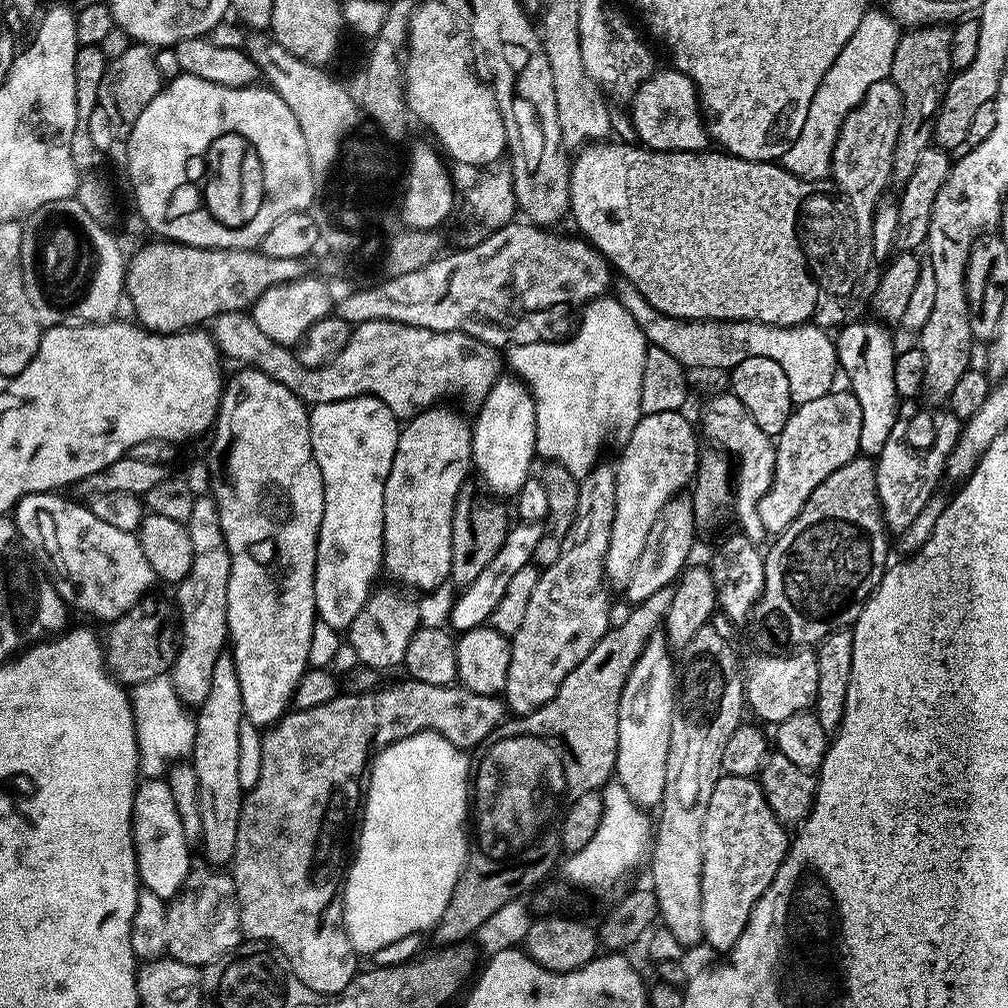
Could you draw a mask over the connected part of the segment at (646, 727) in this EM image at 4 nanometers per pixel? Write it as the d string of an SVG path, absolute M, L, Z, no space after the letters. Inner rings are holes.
M663 635L651 636L638 662L634 662L626 686L622 686L618 706L618 754L614 776L642 810L655 809L666 790L666 758L678 687L678 668L671 654Z

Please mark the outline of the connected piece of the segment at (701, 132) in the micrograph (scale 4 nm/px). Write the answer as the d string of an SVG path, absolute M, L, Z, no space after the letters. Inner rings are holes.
M662 68L642 81L630 101L630 115L639 143L654 152L705 151L710 144L710 128L694 82L676 68Z

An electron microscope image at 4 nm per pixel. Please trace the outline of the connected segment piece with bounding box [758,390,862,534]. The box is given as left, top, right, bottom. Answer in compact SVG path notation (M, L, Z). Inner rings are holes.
M833 390L827 392L822 398L814 398L814 402L795 405L786 422L782 426L779 436L775 437L776 457L774 458L774 470L772 471L772 485L770 490L758 502L758 518L762 518L762 526L765 533L779 534L798 518L802 506L806 506L806 498L838 470L838 466L846 466L846 462L853 460L860 452L858 446L858 434L862 431L862 406L858 406L858 398L854 398L851 390Z

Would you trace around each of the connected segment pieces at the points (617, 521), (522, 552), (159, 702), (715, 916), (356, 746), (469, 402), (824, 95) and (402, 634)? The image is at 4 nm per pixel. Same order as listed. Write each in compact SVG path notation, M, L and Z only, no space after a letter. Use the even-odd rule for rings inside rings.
M683 411L641 415L630 438L623 441L624 453L614 464L616 505L604 563L607 583L613 589L627 589L630 574L634 574L634 566L638 566L638 554L642 554L642 546L646 546L646 538L650 535L650 526L654 526L654 518L662 514L662 506L666 506L672 496L681 495L693 483L698 447L696 432L684 415Z
M516 522L509 527L506 542L502 542L502 550L498 550L498 554L494 554L490 566L486 566L486 570L482 570L482 574L478 574L478 578L474 578L474 582L464 588L459 593L460 597L452 604L452 613L449 614L447 623L457 633L468 632L471 628L479 628L488 621L494 606L498 606L498 601L502 598L506 585L510 583L510 577L517 570L522 570L522 566L533 563L532 555L534 550L538 550L538 542L542 542L544 529L543 523Z
M171 675L150 678L150 682L135 685L130 695L140 751L140 772L147 778L158 779L173 764L187 761L191 757L196 737L196 718L178 698Z
M721 775L712 784L710 802L706 806L704 819L704 853L702 854L702 934L703 943L709 944L716 952L727 954L738 942L758 898L774 882L778 866L788 853L790 832L770 810L760 788L759 779L751 776Z
M411 678L400 680L389 688L380 686L375 691L358 693L356 695L341 694L335 696L330 702L322 706L314 706L310 710L301 708L289 711L280 717L263 733L262 742L262 771L258 773L258 782L253 788L247 789L246 795L240 802L240 817L238 818L238 830L234 842L234 854L230 865L230 875L236 887L236 897L240 907L240 931L249 941L267 942L273 944L290 962L290 966L310 990L322 993L323 996L335 996L348 990L348 983L358 974L356 960L358 954L352 949L350 938L344 929L344 881L350 867L350 853L354 848L354 833L358 828L358 813L366 799L368 787L368 774L372 761L386 746L398 742L407 736L413 736L419 732L436 732L445 736L455 748L465 750L475 749L483 744L484 739L500 727L506 716L506 705L500 696L483 696L474 694L470 689L456 684L446 686L430 686L430 682L418 682Z
M247 311L223 312L210 324L210 335L216 341L216 347L225 357L232 360L241 360L244 366L251 366L262 370L270 378L282 382L286 390L303 402L306 406L325 404L326 402L338 402L355 396L376 396L401 421L407 422L426 408L435 408L447 396L460 396L460 400L471 410L478 410L484 404L484 399L497 380L502 375L502 356L491 344L484 344L473 336L467 336L464 332L435 332L429 328L410 326L393 320L371 320L355 325L352 337L340 353L321 368L307 368L302 366L299 355L289 345L274 342L274 338L266 338L262 330L252 320Z
M869 10L865 12L862 22L858 22L858 30L850 34L846 46L838 50L838 58L822 74L822 82L818 82L818 90L814 90L814 98L810 98L810 110L806 110L806 122L802 122L802 131L798 138L786 150L782 157L784 168L800 180L817 182L828 180L832 171L832 155L838 140L842 122L866 98L866 90L874 86L874 82L882 82L892 75L894 50L902 35L901 25L897 24L887 11Z
M373 591L368 597L366 603L362 606L362 610L358 610L358 618L354 618L354 622L346 630L346 644L352 647L352 652L359 663L366 666L374 667L379 670L386 668L400 668L404 663L404 655L406 654L406 646L410 646L410 638L414 638L416 629L421 627L420 608L412 600L407 600L404 596L399 596L396 592L380 592Z

